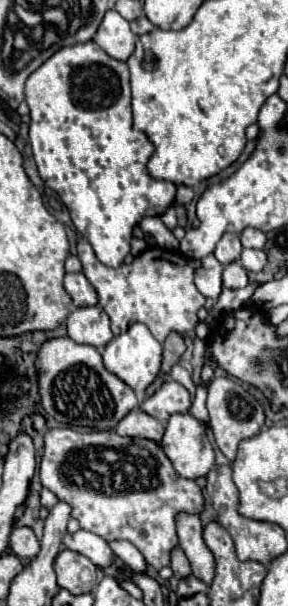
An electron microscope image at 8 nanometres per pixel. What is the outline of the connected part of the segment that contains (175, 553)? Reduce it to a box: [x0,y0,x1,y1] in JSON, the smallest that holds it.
[171,546,191,578]

